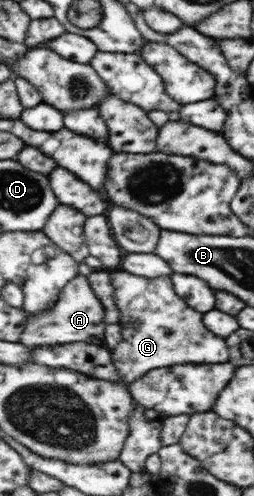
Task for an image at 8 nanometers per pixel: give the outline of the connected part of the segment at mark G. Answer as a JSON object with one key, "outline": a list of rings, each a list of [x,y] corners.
{"outline":[[[115,269],[112,273],[112,285],[114,300],[120,311],[118,323],[121,326],[121,340],[110,351],[121,382],[130,385],[150,370],[175,364],[222,364],[229,360],[226,342],[206,330],[206,326],[202,324],[202,314],[192,310],[190,305],[175,293],[172,280],[168,276],[146,278]]]}

